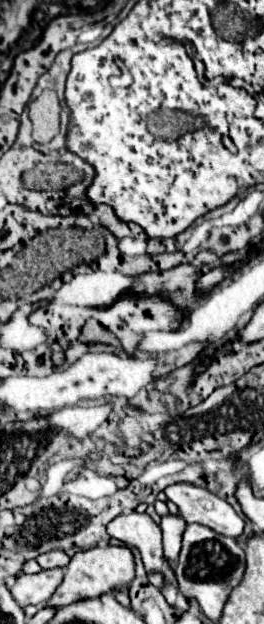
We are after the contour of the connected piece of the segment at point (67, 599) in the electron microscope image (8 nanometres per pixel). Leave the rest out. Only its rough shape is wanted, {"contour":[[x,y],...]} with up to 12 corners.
{"contour":[[127,546],[77,552],[49,606],[97,598],[135,578]]}

